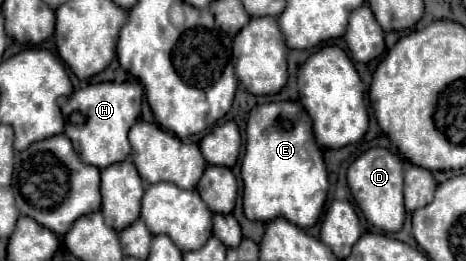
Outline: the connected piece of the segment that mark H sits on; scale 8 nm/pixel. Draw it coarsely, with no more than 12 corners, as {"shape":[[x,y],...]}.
{"shape":[[137,80],[99,82],[63,104],[65,134],[87,164],[131,152]]}

